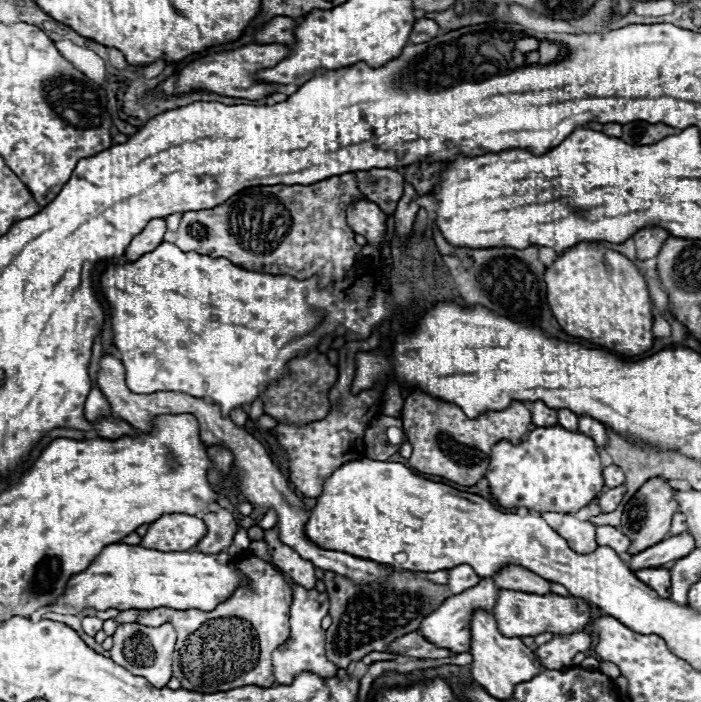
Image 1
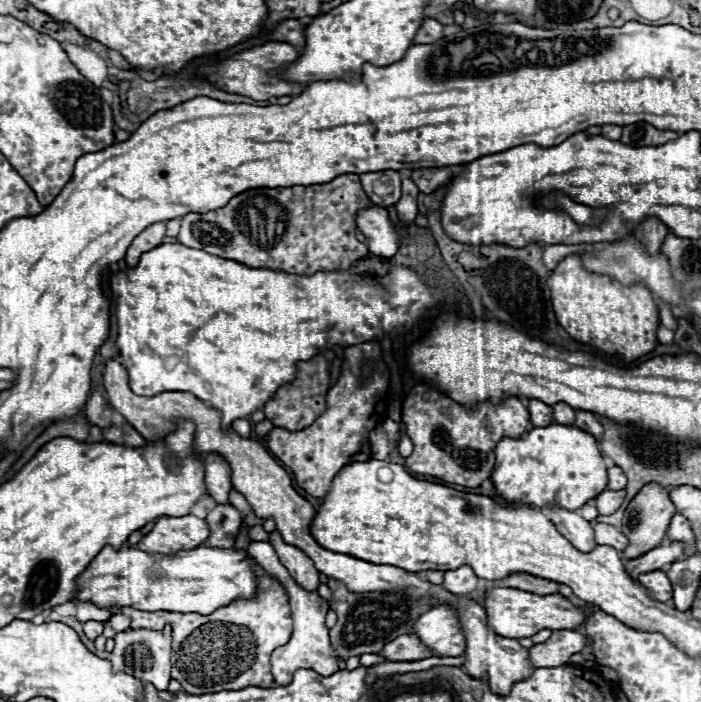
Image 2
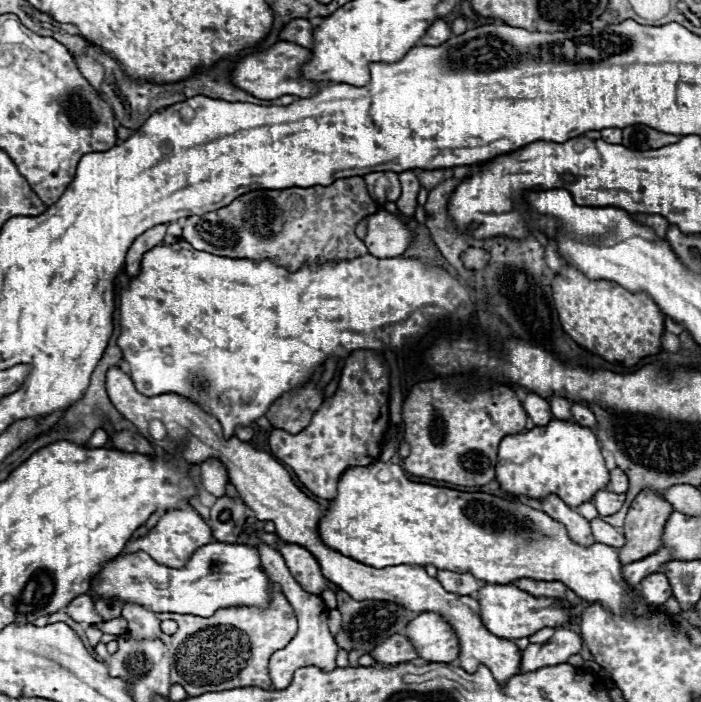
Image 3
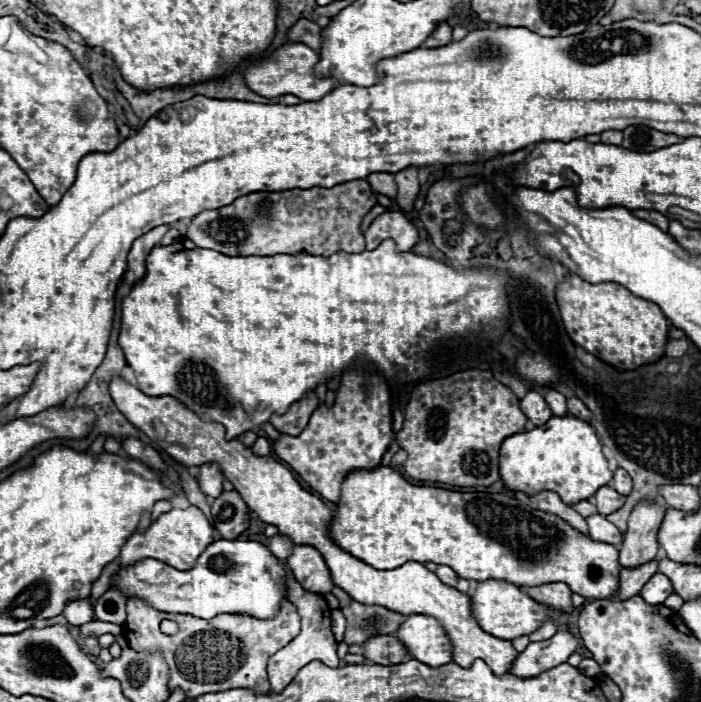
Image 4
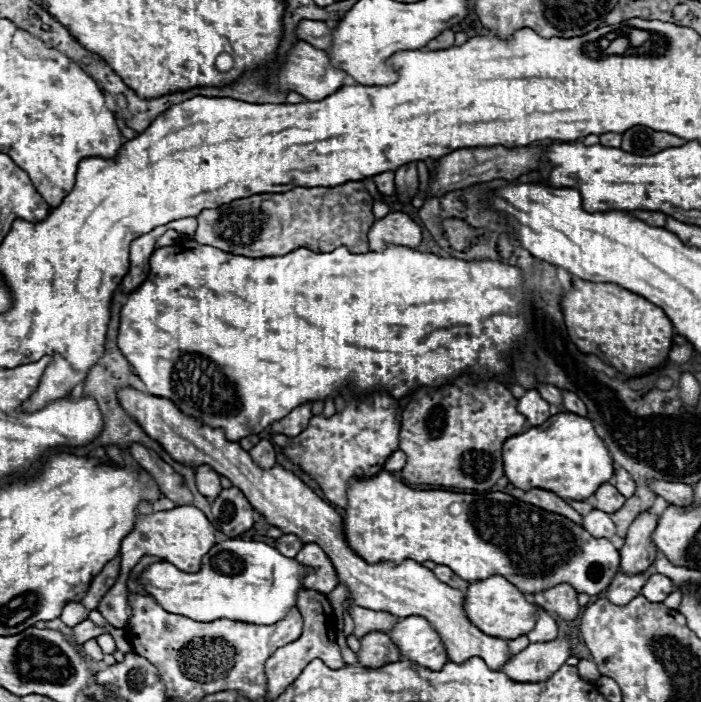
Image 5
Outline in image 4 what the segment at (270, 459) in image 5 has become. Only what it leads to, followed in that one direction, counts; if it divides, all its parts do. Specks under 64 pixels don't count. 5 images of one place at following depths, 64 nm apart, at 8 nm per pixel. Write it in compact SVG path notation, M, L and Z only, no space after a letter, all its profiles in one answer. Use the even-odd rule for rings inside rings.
M260 436L260 438L254 442L252 452L254 452L254 454L258 454L258 456L272 456L270 440L268 440L268 438L264 438L264 436Z

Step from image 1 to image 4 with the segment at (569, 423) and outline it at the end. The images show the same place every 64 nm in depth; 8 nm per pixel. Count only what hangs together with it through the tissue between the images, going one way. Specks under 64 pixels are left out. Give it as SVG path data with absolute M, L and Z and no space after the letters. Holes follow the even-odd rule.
M544 390L544 398L548 402L548 406L552 408L552 414L554 416L566 416L568 410L566 410L566 396L556 392L556 390Z

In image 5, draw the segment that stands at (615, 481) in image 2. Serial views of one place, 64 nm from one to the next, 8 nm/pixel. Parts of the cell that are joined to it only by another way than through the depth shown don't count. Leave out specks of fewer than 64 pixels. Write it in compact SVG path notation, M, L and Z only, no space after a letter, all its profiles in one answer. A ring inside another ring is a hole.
M622 468L616 472L616 488L626 498L630 498L634 494L634 490L636 490L636 484L634 484L632 476L626 470L622 470Z

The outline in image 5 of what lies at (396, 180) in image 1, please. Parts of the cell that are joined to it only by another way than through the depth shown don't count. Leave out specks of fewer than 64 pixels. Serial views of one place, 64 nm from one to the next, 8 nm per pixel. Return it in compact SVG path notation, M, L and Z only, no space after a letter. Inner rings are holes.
M394 172L376 174L376 176L374 176L374 184L376 184L376 188L378 188L382 194L392 196L392 194L394 194Z

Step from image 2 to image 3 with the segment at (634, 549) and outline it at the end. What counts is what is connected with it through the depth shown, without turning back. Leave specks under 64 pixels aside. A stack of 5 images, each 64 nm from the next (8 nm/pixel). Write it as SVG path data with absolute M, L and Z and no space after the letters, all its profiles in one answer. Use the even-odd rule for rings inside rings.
M652 488L642 490L630 504L624 520L626 544L620 548L620 562L636 562L662 546L662 530L674 508Z

